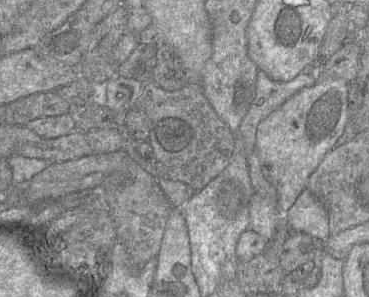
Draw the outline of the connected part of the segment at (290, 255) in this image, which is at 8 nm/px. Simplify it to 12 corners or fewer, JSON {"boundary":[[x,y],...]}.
{"boundary":[[291,233],[278,262],[285,273],[308,261],[320,268],[326,253],[323,241]]}

